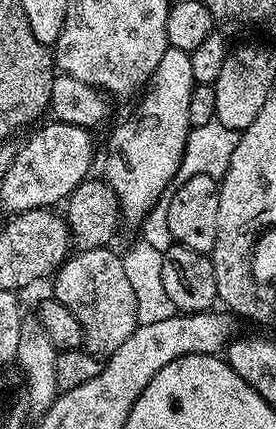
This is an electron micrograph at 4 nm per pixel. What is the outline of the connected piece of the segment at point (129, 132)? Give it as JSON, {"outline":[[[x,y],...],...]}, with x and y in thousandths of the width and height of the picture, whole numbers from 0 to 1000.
{"outline":[[[609,112],[587,138],[572,138],[572,156],[558,156],[551,182],[536,186],[504,228],[511,235],[493,254],[493,275],[409,305],[406,322],[391,329],[395,357],[377,375],[373,410],[395,436],[420,448],[435,503],[453,517],[518,515],[525,501],[572,476],[612,434],[634,424],[681,305],[696,298],[688,221],[707,198],[703,163],[688,156],[688,124]]]}

